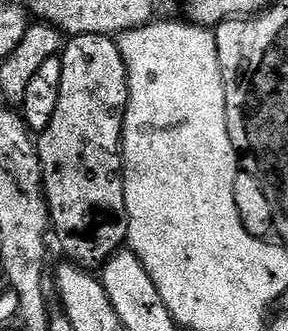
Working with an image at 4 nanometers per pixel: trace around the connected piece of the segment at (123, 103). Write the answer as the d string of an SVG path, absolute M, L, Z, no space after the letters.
M87 33L72 37L63 46L59 54L62 63L62 91L58 91L58 108L54 111L54 119L50 119L50 127L46 127L38 137L38 152L40 154L40 170L44 176L44 195L48 199L48 216L54 237L60 240L60 249L65 253L71 264L79 265L89 271L99 270L115 253L125 248L128 240L128 216L126 215L126 195L124 194L124 116L128 110L128 72L122 59L119 44L111 36L102 33Z

